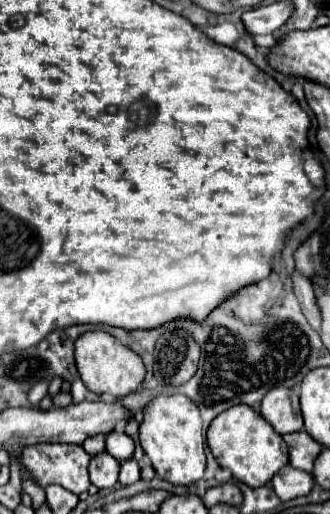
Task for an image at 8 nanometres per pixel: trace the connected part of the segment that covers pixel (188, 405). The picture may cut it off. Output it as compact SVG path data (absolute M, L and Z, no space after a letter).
M182 394L174 396L156 396L144 410L140 422L140 444L144 454L152 460L152 468L156 474L174 484L174 486L190 486L204 478L206 470L206 454L204 454L204 430L200 410L190 402L190 398Z

